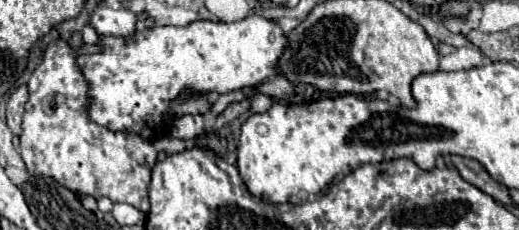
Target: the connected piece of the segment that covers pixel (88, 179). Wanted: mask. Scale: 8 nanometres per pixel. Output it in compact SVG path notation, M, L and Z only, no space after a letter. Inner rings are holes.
M65 39L51 43L41 65L33 71L27 89L29 101L23 115L23 133L21 133L21 157L27 169L37 177L53 177L59 185L67 187L73 193L85 193L89 197L101 199L109 197L113 203L129 203L139 211L149 211L147 185L151 181L151 167L157 163L157 155L164 151L173 154L186 149L185 142L171 136L155 142L139 139L139 135L127 135L127 131L107 131L99 127L87 115L89 107L89 83L79 71L77 49L73 49ZM47 99L55 101L53 115L43 111Z

